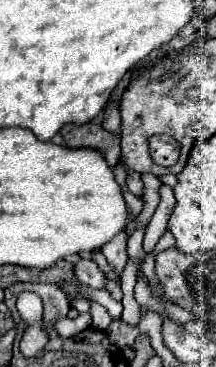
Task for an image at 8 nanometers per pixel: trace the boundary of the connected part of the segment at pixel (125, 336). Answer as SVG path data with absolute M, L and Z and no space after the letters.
M113 320L109 324L109 336L111 336L113 344L117 344L117 346L133 346L133 342L137 340L139 334L141 332L137 326L125 324L123 320Z

